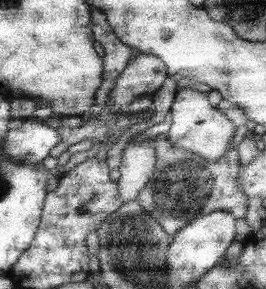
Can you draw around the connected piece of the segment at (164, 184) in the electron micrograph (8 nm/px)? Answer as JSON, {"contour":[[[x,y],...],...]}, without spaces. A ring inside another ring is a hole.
{"contour":[[[142,132],[130,136],[132,144],[142,144],[148,142],[156,148],[158,164],[156,164],[156,174],[154,178],[154,192],[152,198],[138,198],[140,204],[144,204],[144,210],[152,214],[168,234],[178,234],[182,232],[188,224],[194,220],[214,214],[214,212],[232,212],[238,220],[246,218],[248,208],[250,208],[250,196],[244,192],[240,186],[240,172],[242,172],[242,162],[240,162],[240,152],[238,146],[232,144],[228,154],[222,156],[222,160],[208,160],[200,158],[200,154],[192,154],[184,148],[178,148],[172,144],[170,138],[156,136],[156,138],[144,138],[140,136]]]}

